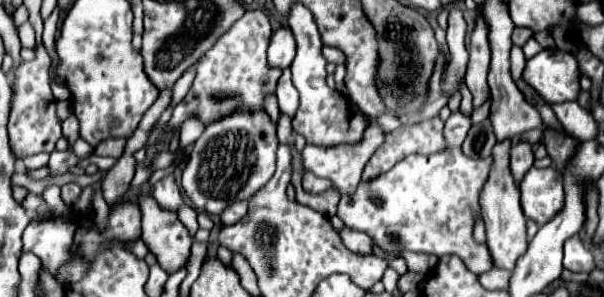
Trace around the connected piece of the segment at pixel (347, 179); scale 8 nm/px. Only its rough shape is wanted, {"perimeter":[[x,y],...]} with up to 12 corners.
{"perimeter":[[369,126],[357,146],[305,146],[303,166],[353,194],[385,132]]}

